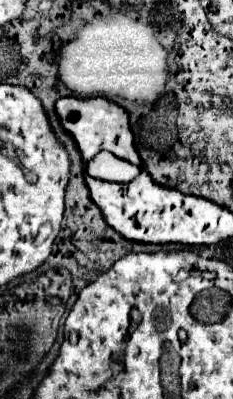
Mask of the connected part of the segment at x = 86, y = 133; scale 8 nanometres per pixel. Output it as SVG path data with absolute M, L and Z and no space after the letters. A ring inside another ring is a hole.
M65 96L59 98L55 104L55 110L59 114L61 126L73 134L81 156L85 160L91 160L95 154L99 154L101 150L109 150L113 152L117 158L123 158L131 164L141 164L137 146L135 146L135 136L131 132L129 126L129 114L125 112L125 108L121 108L119 104L115 104L109 98L77 98L77 96Z

